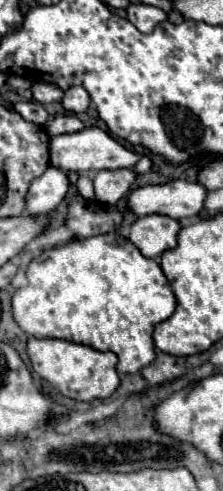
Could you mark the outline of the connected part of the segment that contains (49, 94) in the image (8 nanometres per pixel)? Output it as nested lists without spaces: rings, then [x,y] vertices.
[[[33,83],[31,93],[33,93],[33,99],[39,103],[61,101],[61,97],[63,97],[63,91],[55,85],[49,85],[49,83]]]

